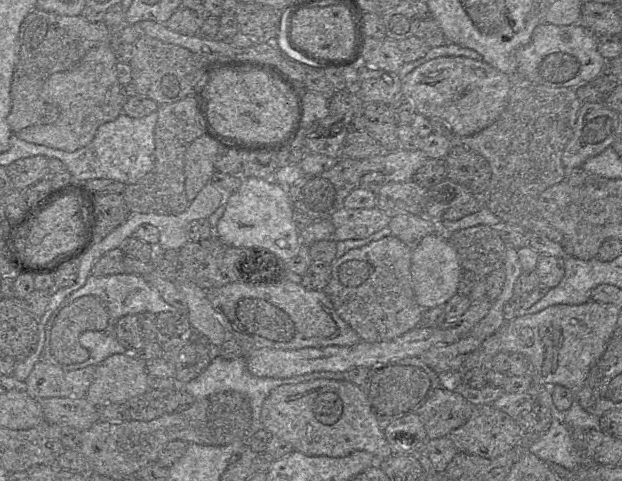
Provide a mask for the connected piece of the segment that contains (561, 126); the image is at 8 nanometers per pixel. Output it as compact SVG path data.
M515 75L511 78L508 103L499 118L476 134L459 138L462 144L488 160L492 177L482 198L485 206L499 217L502 223L517 224L529 232L540 233L563 245L563 234L543 218L537 209L537 201L543 191L566 179L562 155L574 133L581 105L575 88L536 84Z

